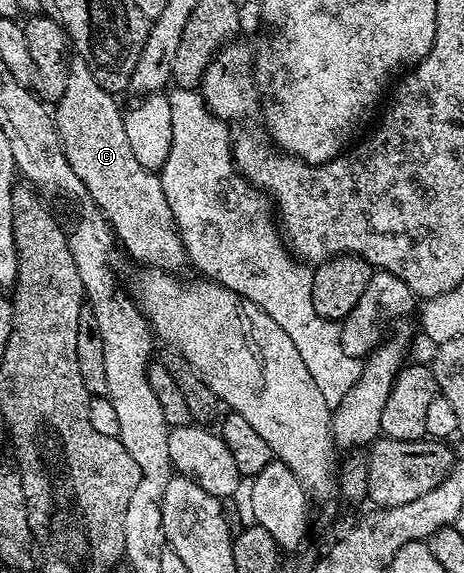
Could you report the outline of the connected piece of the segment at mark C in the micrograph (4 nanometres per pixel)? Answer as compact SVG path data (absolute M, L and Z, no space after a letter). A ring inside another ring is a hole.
M79 55L73 56L68 62L68 78L66 79L66 91L62 91L62 99L55 102L54 105L54 120L56 123L56 130L60 136L60 142L62 143L62 151L66 155L66 159L70 163L70 167L74 171L74 175L78 175L83 192L89 193L92 196L92 201L97 210L103 213L108 224L112 227L112 232L118 238L119 244L122 249L125 249L130 256L136 261L141 261L141 266L151 267L153 269L163 269L165 271L180 271L183 265L186 265L186 250L184 247L184 241L180 237L179 231L176 230L176 220L174 215L170 211L170 203L166 203L166 191L162 191L162 183L159 176L153 170L142 167L142 163L138 163L138 159L134 159L134 151L130 147L130 139L126 139L126 127L124 126L124 113L122 108L113 94L108 93L98 83L98 79L94 79L94 75L90 71L90 67L83 61Z

